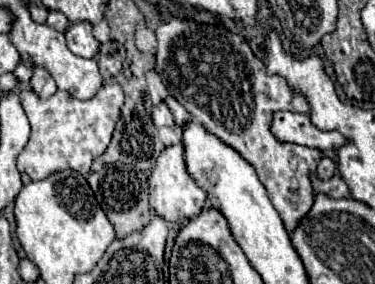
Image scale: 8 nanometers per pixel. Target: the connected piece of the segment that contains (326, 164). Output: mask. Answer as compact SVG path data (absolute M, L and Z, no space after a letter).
M324 157L324 159L320 161L316 173L318 173L320 179L330 179L330 177L336 173L336 163L334 163L330 157Z

